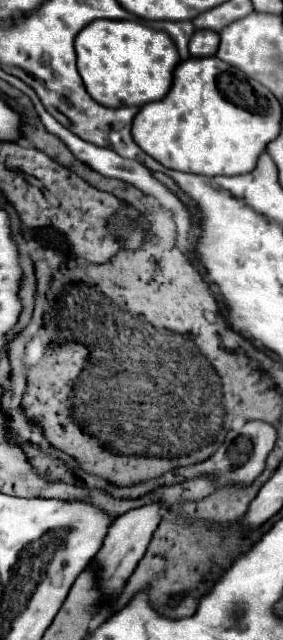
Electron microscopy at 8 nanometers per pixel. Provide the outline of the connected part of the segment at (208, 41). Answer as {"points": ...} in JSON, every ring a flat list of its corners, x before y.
{"points":[[203,29,203,31,195,31,195,35,191,37,189,53,193,57,207,57,207,55,215,55,217,47,219,47,219,33]]}

